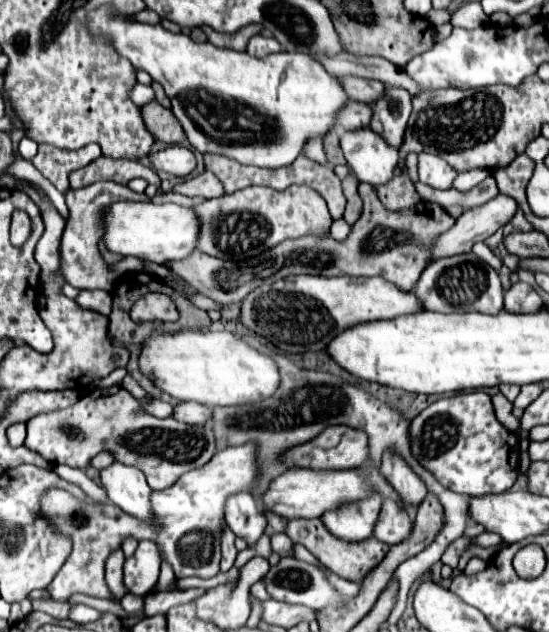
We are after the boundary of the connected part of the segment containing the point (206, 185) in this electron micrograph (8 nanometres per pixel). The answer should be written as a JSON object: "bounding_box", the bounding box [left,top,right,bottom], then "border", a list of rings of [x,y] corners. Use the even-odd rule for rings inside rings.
{"bounding_box":[174,170,226,198],"border":[[[206,170],[204,174],[200,174],[188,182],[178,184],[174,190],[184,196],[202,196],[202,198],[218,198],[218,196],[226,194],[222,182],[210,170]]]}

